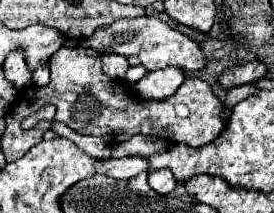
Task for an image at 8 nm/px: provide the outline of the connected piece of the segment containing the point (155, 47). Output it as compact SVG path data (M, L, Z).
M136 17L114 21L108 29L98 29L94 37L80 41L82 47L92 47L96 51L112 51L124 57L138 57L148 71L158 71L164 67L178 67L182 71L202 71L208 65L206 55L200 51L198 43L188 35L172 29L158 17Z

